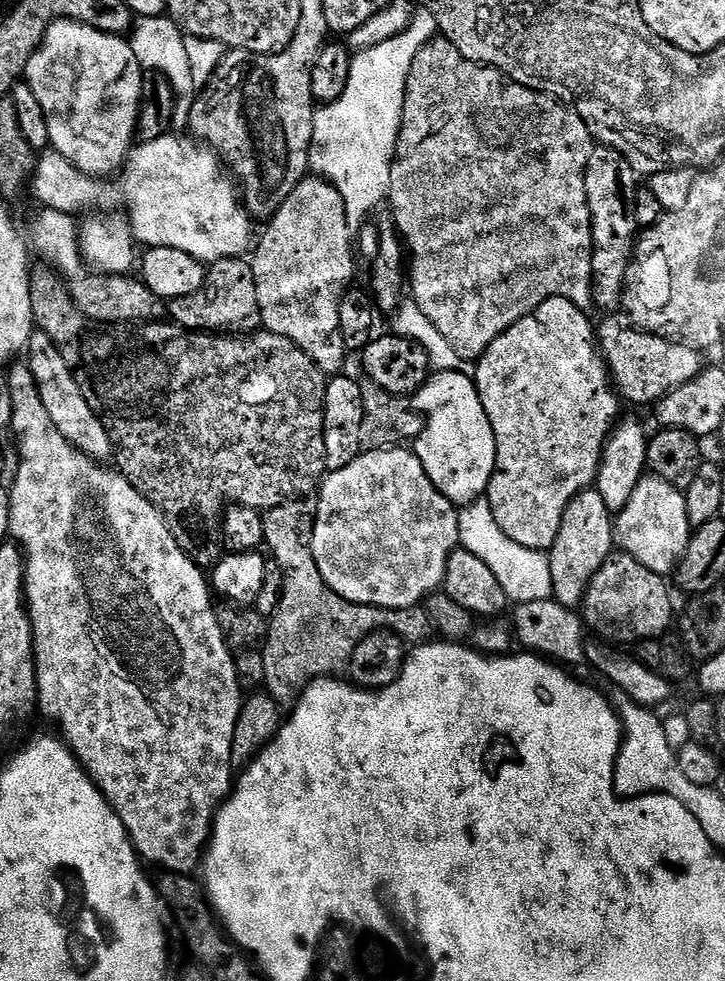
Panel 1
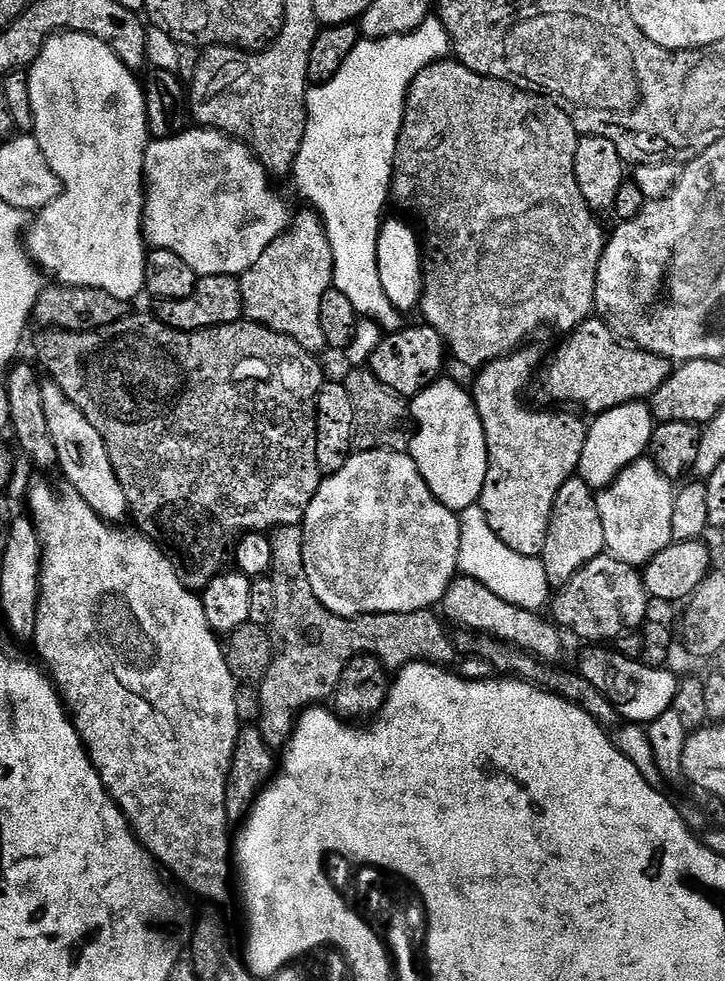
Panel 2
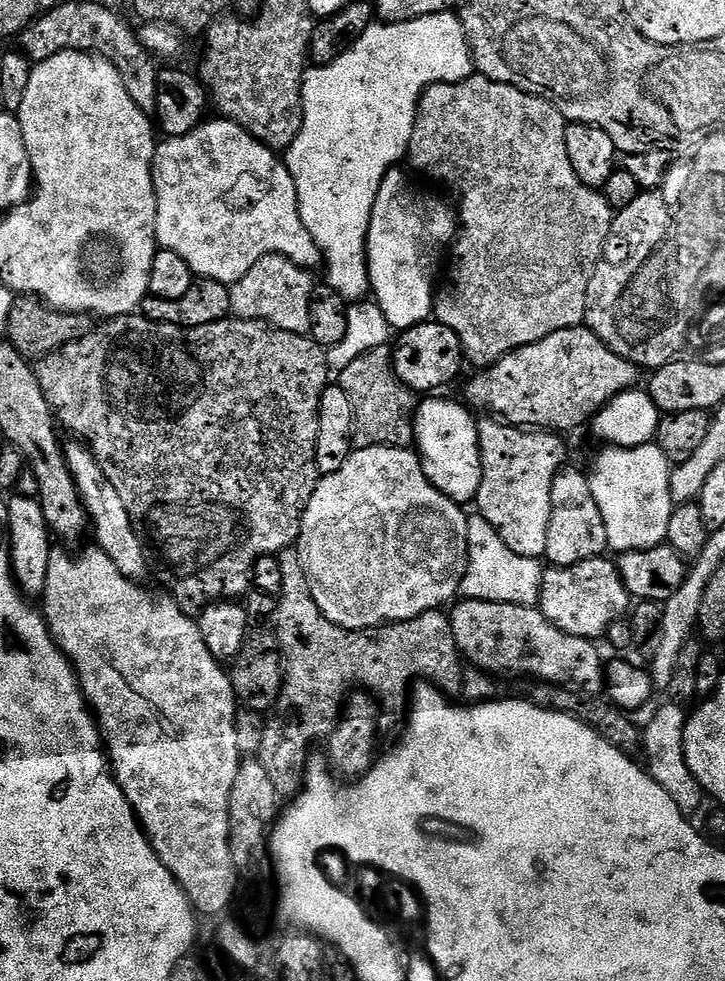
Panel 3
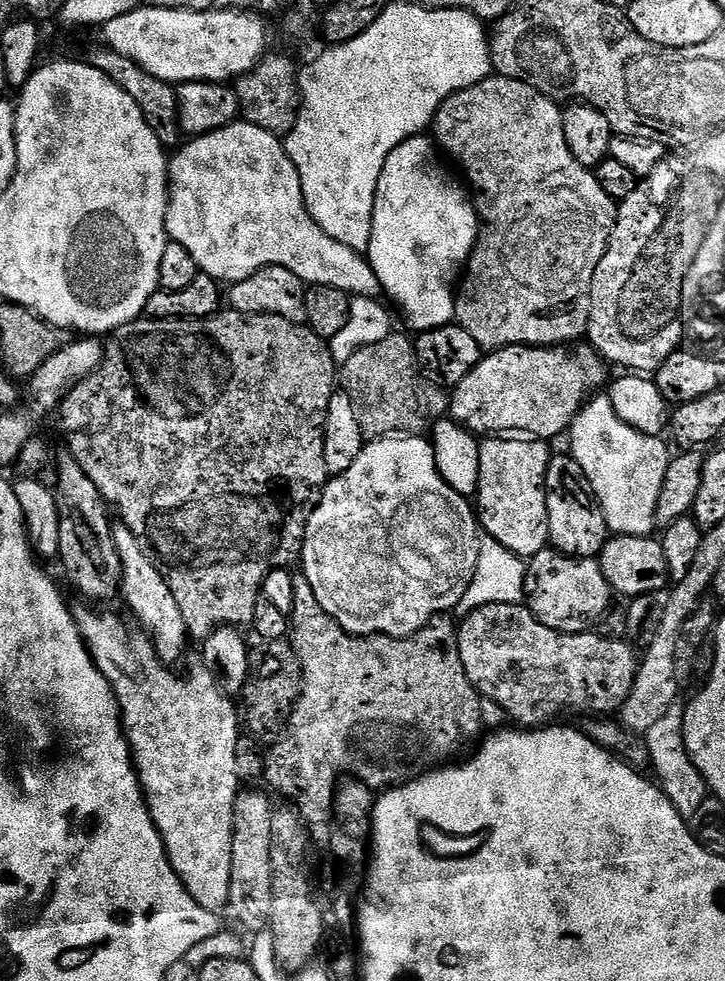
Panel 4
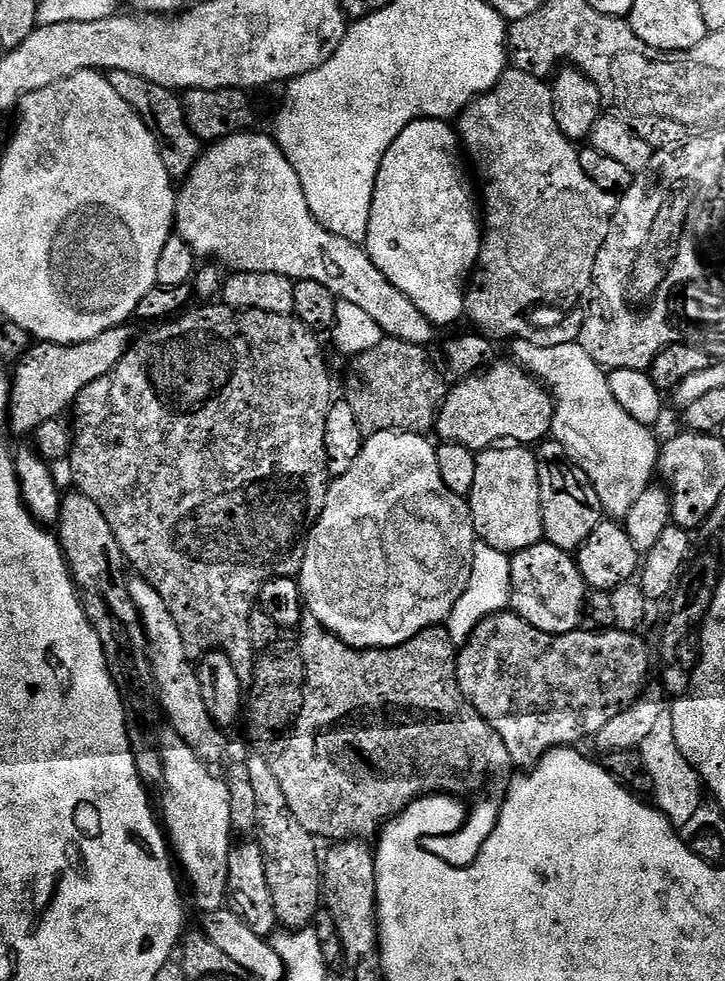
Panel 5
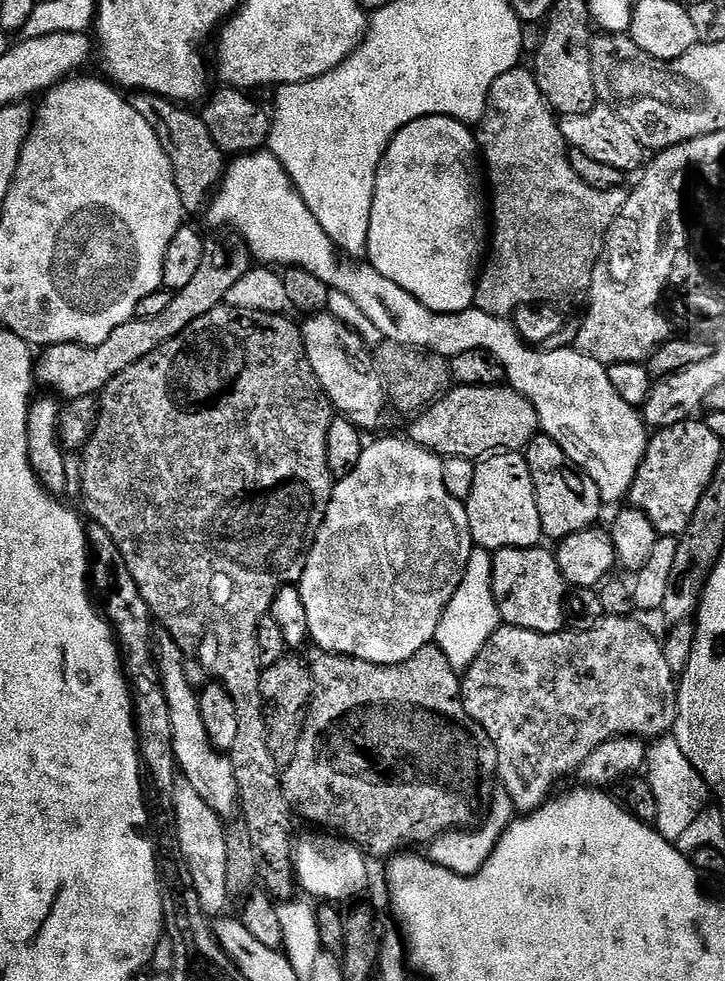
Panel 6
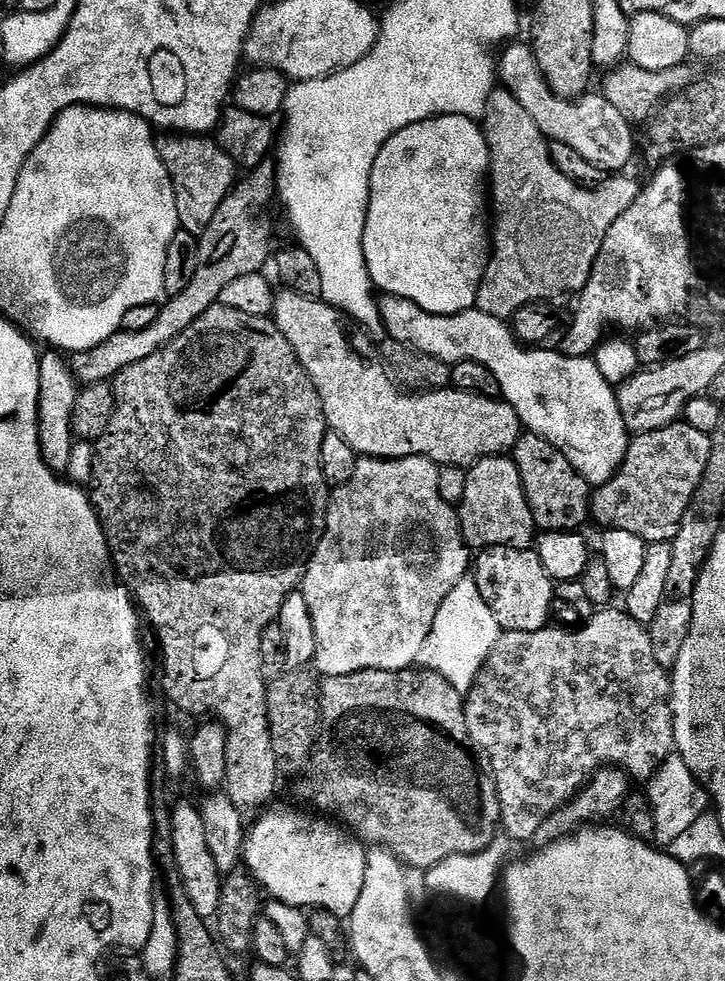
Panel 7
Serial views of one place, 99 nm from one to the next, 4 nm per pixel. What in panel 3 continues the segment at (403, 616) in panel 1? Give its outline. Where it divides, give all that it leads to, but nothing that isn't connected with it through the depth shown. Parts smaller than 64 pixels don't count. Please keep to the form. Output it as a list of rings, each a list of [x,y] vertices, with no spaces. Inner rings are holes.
[[[295,547],[285,548],[279,553],[278,559],[282,566],[282,586],[276,601],[274,635],[284,658],[284,686],[278,705],[280,717],[274,722],[266,723],[258,759],[262,766],[266,766],[266,774],[269,775],[270,782],[274,782],[274,790],[278,795],[281,798],[295,798],[300,795],[305,769],[314,752],[312,747],[320,739],[321,743],[331,736],[341,719],[345,699],[353,689],[372,693],[378,698],[385,713],[400,712],[403,708],[405,711],[410,700],[410,689],[417,682],[434,684],[445,694],[458,691],[464,684],[465,665],[454,642],[451,619],[443,611],[418,614],[418,618],[397,620],[395,624],[382,624],[379,628],[343,628],[330,622],[330,618],[322,614],[318,602],[314,602],[306,570],[302,570],[300,555],[296,553]]]

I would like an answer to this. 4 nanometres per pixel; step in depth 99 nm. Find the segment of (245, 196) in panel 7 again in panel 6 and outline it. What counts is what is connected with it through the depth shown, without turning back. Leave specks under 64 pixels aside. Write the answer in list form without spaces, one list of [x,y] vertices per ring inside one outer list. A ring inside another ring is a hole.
[[[235,234],[225,236],[228,236],[225,240],[205,239],[198,274],[194,274],[194,279],[173,295],[170,306],[166,306],[166,310],[162,310],[158,318],[127,320],[125,324],[118,326],[118,330],[114,330],[114,334],[110,334],[110,338],[106,338],[106,342],[98,342],[98,346],[47,345],[41,351],[44,352],[41,356],[39,353],[34,364],[34,376],[39,387],[41,384],[44,390],[55,394],[61,401],[96,396],[103,392],[105,386],[114,378],[118,378],[118,374],[122,374],[126,366],[134,366],[134,362],[158,350],[162,342],[170,342],[170,338],[178,338],[178,334],[182,334],[186,326],[198,322],[202,314],[210,314],[210,310],[221,307],[230,286],[236,285],[238,278],[242,278],[242,274],[246,274],[254,264],[252,253],[248,251],[247,244],[239,236]]]

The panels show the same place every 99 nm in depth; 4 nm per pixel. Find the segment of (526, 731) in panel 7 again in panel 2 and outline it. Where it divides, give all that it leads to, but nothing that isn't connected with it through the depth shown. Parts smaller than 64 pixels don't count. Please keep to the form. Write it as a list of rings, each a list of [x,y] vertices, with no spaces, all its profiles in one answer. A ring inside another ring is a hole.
[[[460,574],[450,582],[442,601],[443,608],[445,612],[443,615],[449,621],[452,619],[454,623],[460,624],[456,626],[461,629],[470,632],[485,632],[502,642],[516,644],[522,650],[539,656],[541,660],[556,662],[556,659],[564,652],[563,638],[565,639],[565,637],[551,619],[543,620],[540,612],[531,612],[498,598],[498,594],[494,594],[494,590],[486,590],[486,586],[482,586],[482,582],[469,576]]]

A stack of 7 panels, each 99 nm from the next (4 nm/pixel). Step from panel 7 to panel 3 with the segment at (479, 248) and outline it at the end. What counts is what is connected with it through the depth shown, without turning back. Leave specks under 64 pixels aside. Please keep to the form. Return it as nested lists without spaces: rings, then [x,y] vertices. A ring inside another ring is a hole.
[[[397,166],[386,174],[378,190],[378,198],[374,198],[374,210],[370,214],[368,227],[371,295],[392,330],[413,328],[433,315],[438,291],[436,271],[458,231],[455,211],[438,197],[419,192],[408,181],[409,173],[404,173],[402,169]]]

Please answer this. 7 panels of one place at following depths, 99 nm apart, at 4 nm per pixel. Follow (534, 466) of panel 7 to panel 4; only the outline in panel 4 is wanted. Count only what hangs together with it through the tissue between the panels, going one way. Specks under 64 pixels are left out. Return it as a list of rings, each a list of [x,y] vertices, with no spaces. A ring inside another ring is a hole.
[[[571,454],[553,455],[546,470],[546,510],[548,511],[548,539],[551,547],[563,556],[578,560],[599,557],[610,533],[596,497],[586,487],[584,472]]]

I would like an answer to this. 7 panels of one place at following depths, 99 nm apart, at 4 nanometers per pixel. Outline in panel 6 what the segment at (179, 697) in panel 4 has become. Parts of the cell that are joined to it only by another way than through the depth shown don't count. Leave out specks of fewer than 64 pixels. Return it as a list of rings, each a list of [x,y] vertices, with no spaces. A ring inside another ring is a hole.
[[[183,782],[177,783],[174,790],[174,831],[176,841],[180,844],[180,852],[188,861],[188,869],[194,878],[194,890],[198,890],[200,910],[209,918],[216,918],[230,903],[226,888],[226,838],[225,825],[221,817],[214,814],[202,798],[194,791],[194,786]]]

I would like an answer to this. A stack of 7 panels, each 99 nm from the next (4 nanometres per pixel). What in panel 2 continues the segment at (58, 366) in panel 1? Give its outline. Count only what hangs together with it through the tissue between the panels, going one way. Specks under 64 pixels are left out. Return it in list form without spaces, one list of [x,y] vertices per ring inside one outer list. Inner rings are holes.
[[[42,383],[42,410],[46,414],[46,427],[50,429],[50,438],[54,438],[54,450],[59,471],[64,471],[64,476],[69,487],[72,487],[84,499],[86,506],[94,510],[103,520],[120,522],[123,516],[129,515],[126,502],[126,490],[122,490],[122,482],[118,482],[118,474],[114,474],[114,466],[110,462],[110,454],[106,450],[106,442],[102,442],[102,434],[90,426],[90,418],[82,414],[57,384]]]

